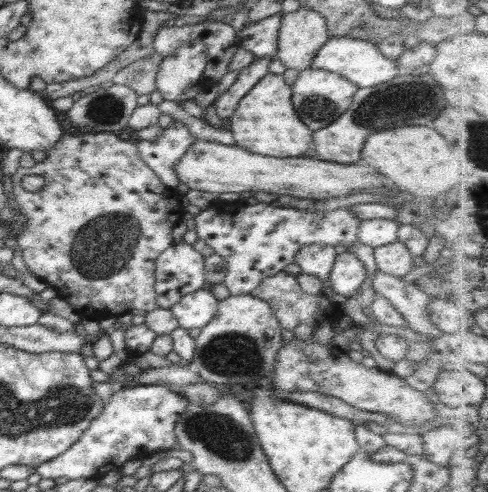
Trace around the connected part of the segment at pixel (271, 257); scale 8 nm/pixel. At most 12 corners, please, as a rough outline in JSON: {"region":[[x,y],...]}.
{"region":[[269,202],[193,218],[227,262],[222,285],[250,294],[305,245],[353,247],[364,220]]}

